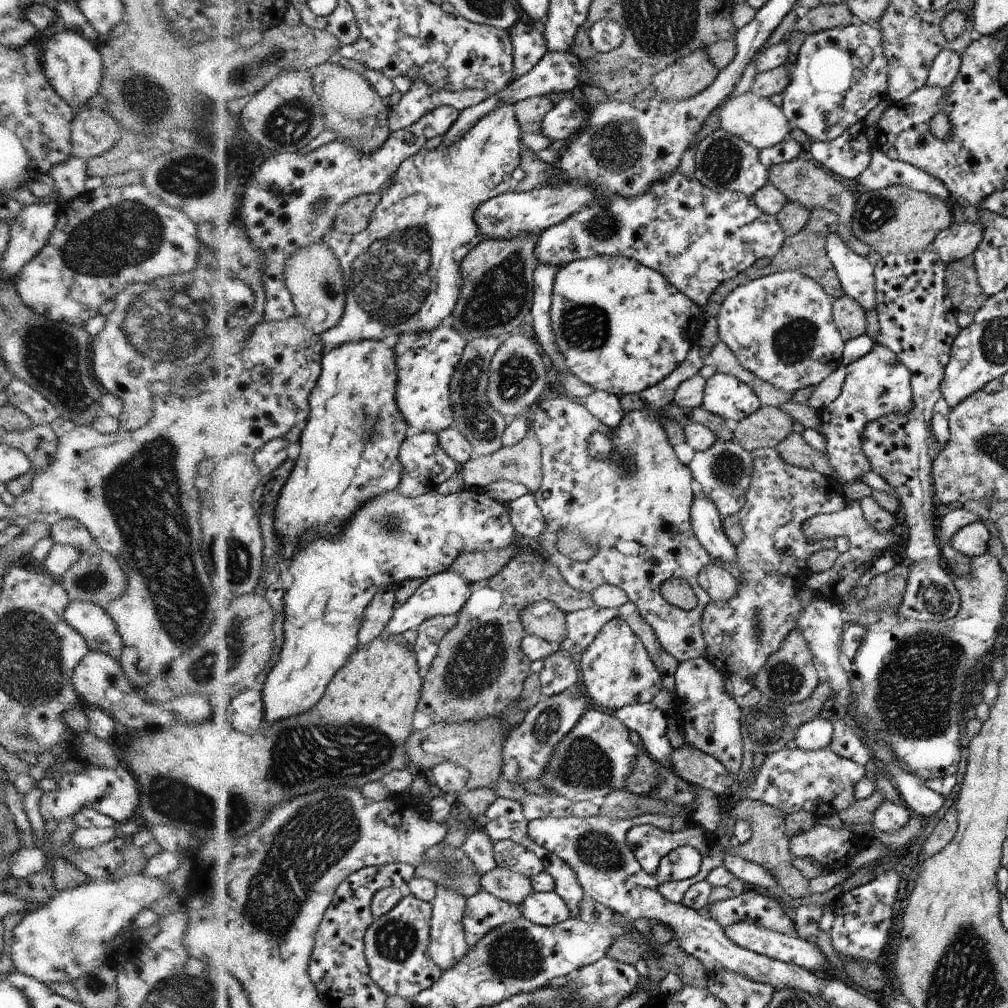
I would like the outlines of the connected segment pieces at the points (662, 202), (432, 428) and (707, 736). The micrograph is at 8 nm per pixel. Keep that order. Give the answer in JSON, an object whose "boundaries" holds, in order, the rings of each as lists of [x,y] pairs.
{"boundaries":[[[[678,169],[674,170],[670,178],[656,182],[652,190],[636,196],[636,198],[622,198],[613,196],[604,200],[592,201],[578,212],[572,213],[568,220],[564,220],[551,229],[540,234],[535,247],[536,267],[568,266],[570,262],[593,256],[628,257],[659,271],[667,278],[672,286],[682,294],[687,295],[698,306],[708,304],[710,294],[728,278],[734,278],[738,272],[752,266],[756,260],[764,256],[775,257],[783,248],[787,240],[783,226],[774,216],[764,214],[756,206],[754,198],[739,192],[726,190],[710,190],[693,176],[686,176]]],[[[451,321],[442,323],[434,332],[409,332],[403,334],[395,346],[398,354],[398,406],[404,412],[412,431],[436,432],[441,435],[456,422],[455,402],[452,402],[452,378],[458,370],[467,338],[458,332]]],[[[706,657],[690,659],[679,663],[675,672],[675,694],[677,695],[677,708],[682,712],[682,729],[685,732],[687,745],[697,746],[704,751],[704,754],[716,757],[718,762],[724,763],[724,768],[732,774],[738,775],[740,766],[742,766],[743,748],[743,726],[742,710],[731,697],[725,688],[724,675],[712,662]]]]}

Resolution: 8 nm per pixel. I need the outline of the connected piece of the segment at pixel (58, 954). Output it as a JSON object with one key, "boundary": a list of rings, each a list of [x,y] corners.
{"boundary":[[[140,871],[138,874],[134,873],[132,876],[128,874],[128,876],[124,876],[120,880],[112,880],[112,882],[103,879],[57,891],[57,894],[44,906],[27,914],[14,928],[14,940],[11,948],[14,970],[20,974],[26,974],[30,978],[36,978],[44,984],[50,984],[50,982],[73,984],[84,974],[106,964],[110,957],[108,944],[116,938],[118,932],[130,924],[141,910],[149,908],[152,902],[170,895],[170,890],[172,890],[172,886],[166,884],[164,879],[146,876]]]}

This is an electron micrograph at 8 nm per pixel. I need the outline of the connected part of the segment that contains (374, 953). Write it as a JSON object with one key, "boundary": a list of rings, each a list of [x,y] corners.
{"boundary":[[[407,893],[407,897],[392,912],[382,918],[377,918],[376,922],[370,926],[366,934],[366,954],[372,967],[371,975],[382,986],[382,990],[388,992],[388,996],[397,995],[416,1002],[422,992],[432,988],[442,978],[444,974],[442,968],[428,954],[430,942],[432,942],[434,915],[434,903],[420,900],[418,896]]]}

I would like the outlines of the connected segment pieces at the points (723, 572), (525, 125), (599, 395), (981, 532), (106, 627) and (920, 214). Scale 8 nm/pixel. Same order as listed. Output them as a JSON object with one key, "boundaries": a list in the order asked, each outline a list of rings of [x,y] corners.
{"boundaries":[[[[717,561],[700,572],[699,583],[711,595],[711,602],[728,602],[738,592],[736,577]]],[[[550,96],[528,97],[514,105],[515,116],[523,133],[540,133],[540,122],[555,108]]],[[[594,391],[583,400],[583,405],[592,416],[609,426],[610,430],[616,430],[620,426],[625,413],[620,399],[606,391]]],[[[976,520],[966,526],[963,526],[950,540],[956,552],[962,552],[974,558],[982,556],[988,548],[989,532],[988,528],[981,520]]],[[[90,601],[69,602],[63,617],[84,637],[91,650],[109,654],[118,661],[124,643],[116,622],[104,607]]],[[[887,186],[872,192],[863,191],[856,200],[850,232],[882,257],[887,254],[924,252],[943,230],[952,224],[947,201],[909,186]]]]}

